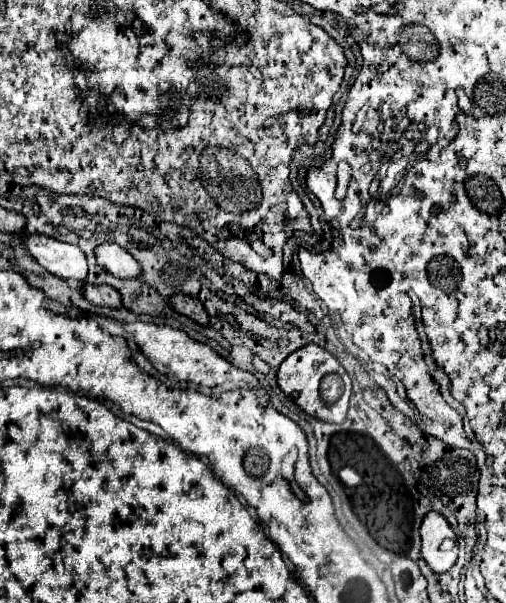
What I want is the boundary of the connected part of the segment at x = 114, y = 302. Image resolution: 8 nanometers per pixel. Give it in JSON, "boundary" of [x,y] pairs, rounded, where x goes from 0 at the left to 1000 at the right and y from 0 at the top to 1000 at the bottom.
{"boundary":[[[166,473],[166,493],[182,502],[182,506],[198,506],[198,509],[225,509],[237,512],[241,509],[241,493],[237,486],[217,476],[217,473]]]}

